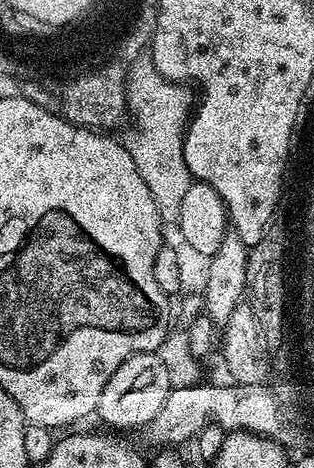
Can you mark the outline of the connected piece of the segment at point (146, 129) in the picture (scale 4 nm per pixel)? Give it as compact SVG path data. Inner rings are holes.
M139 60L135 64L127 74L127 112L139 130L132 132L125 145L129 156L133 156L133 164L137 164L137 172L141 172L141 180L145 180L153 195L159 218L171 221L181 216L182 200L193 181L183 151L183 140L193 113L193 94L191 98L187 91L190 89L184 83L163 78L154 62Z

